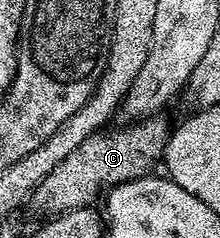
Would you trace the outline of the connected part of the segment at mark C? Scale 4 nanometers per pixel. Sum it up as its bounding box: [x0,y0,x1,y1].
[32,115,172,215]

